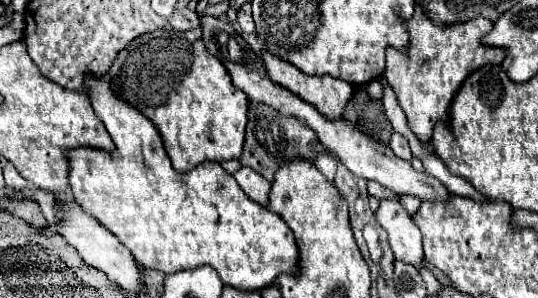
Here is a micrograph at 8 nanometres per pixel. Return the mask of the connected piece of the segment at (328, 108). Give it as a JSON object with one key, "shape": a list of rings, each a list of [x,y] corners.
{"shape":[[[267,50],[261,52],[261,58],[273,82],[297,94],[305,102],[313,104],[319,112],[323,112],[331,120],[343,116],[345,104],[353,96],[351,84],[339,82],[337,78],[331,78],[329,74],[325,76],[303,74],[297,66],[291,66],[291,62],[283,62],[281,58],[267,54]]]}

